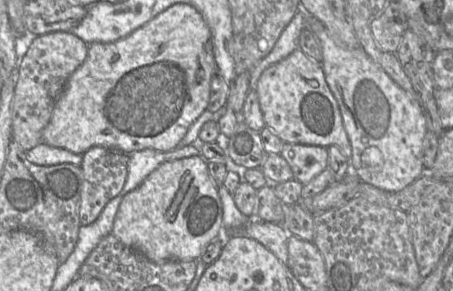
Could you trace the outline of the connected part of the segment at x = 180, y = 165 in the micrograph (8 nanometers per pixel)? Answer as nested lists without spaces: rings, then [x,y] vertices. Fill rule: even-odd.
[[[201,155],[190,156],[161,164],[133,191],[122,199],[113,224],[112,233],[124,245],[135,249],[150,261],[196,261],[208,244],[221,233],[223,207],[218,187],[208,172],[208,161]]]

